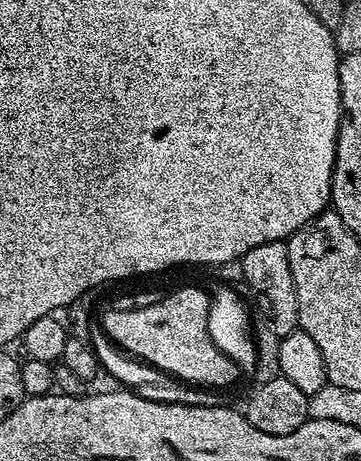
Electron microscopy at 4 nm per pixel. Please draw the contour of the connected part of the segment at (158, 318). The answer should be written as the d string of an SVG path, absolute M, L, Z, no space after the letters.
M180 287L177 291L168 291L164 299L156 305L147 306L146 309L135 309L129 312L116 312L111 309L105 310L104 316L99 316L98 323L104 326L104 331L121 347L128 351L129 356L137 355L143 360L150 361L165 369L165 376L174 379L185 379L186 381L198 381L207 383L213 389L228 387L238 378L238 370L234 361L222 353L214 341L211 340L207 328L207 309L209 303L209 292L200 287Z

